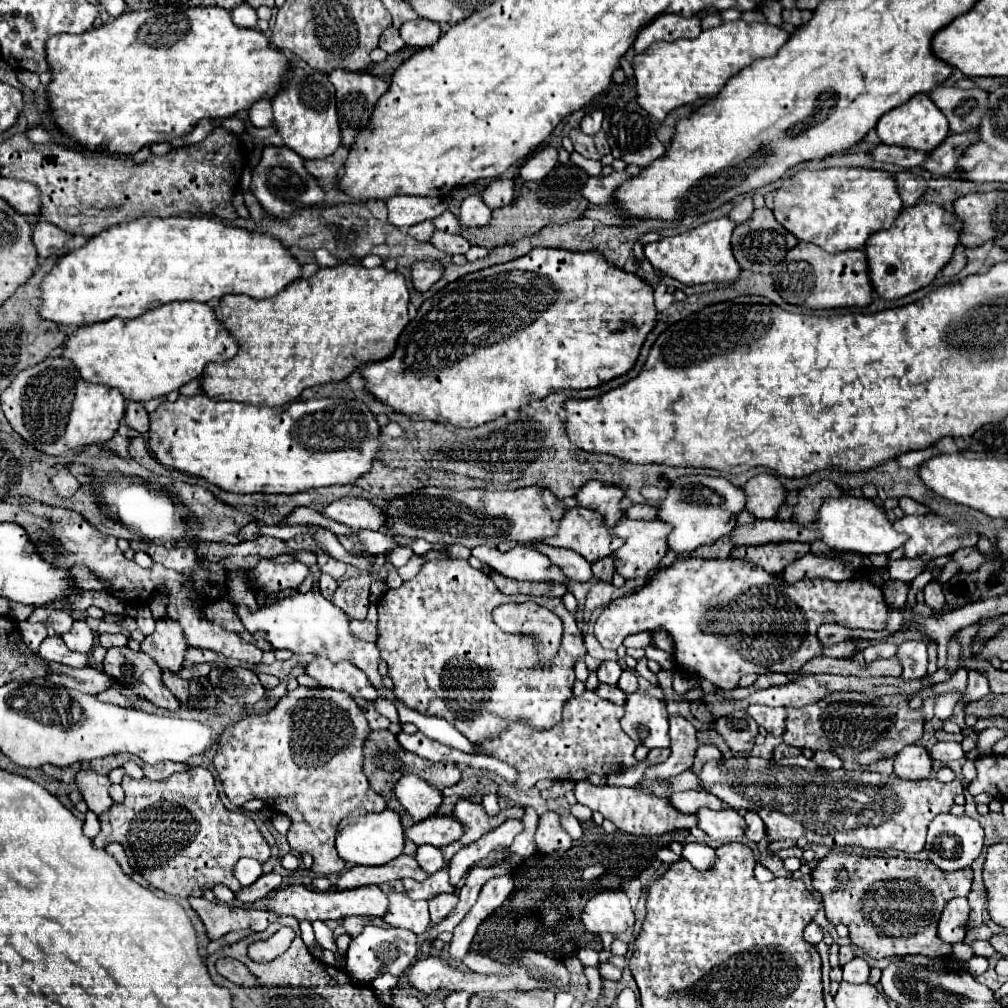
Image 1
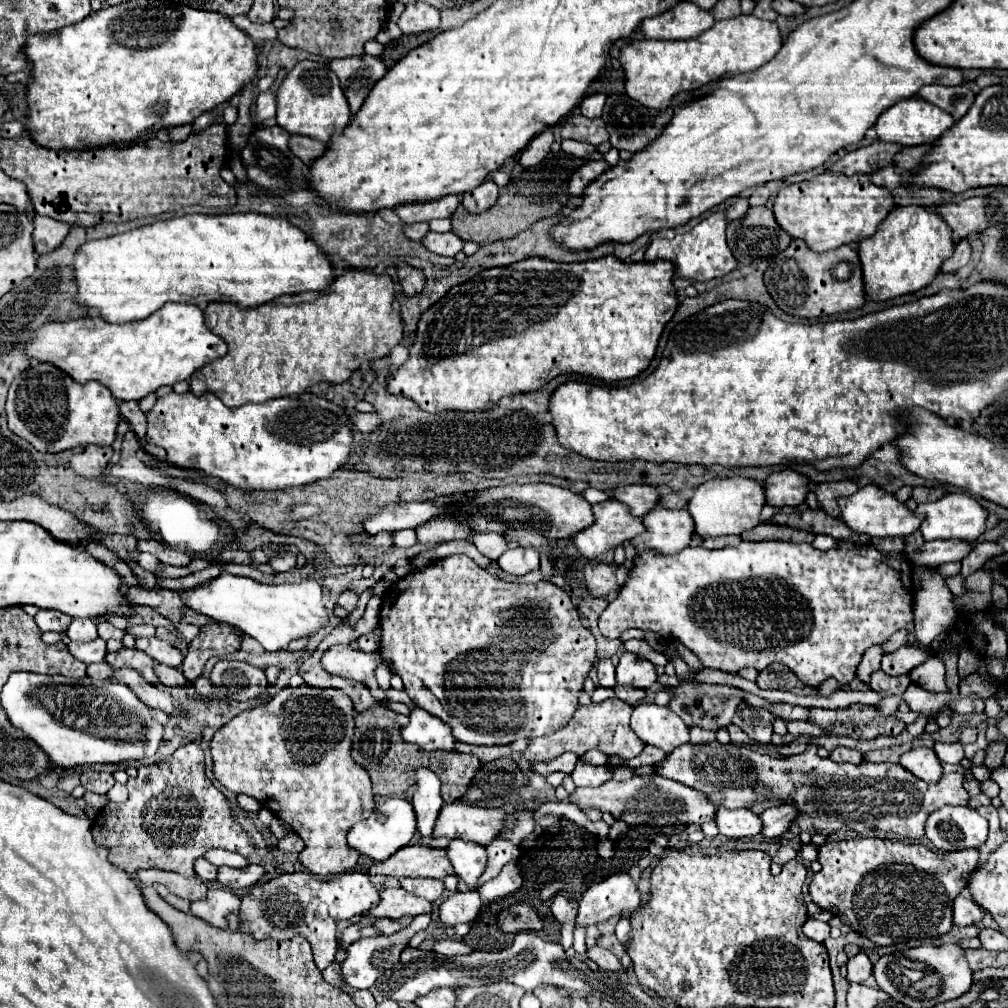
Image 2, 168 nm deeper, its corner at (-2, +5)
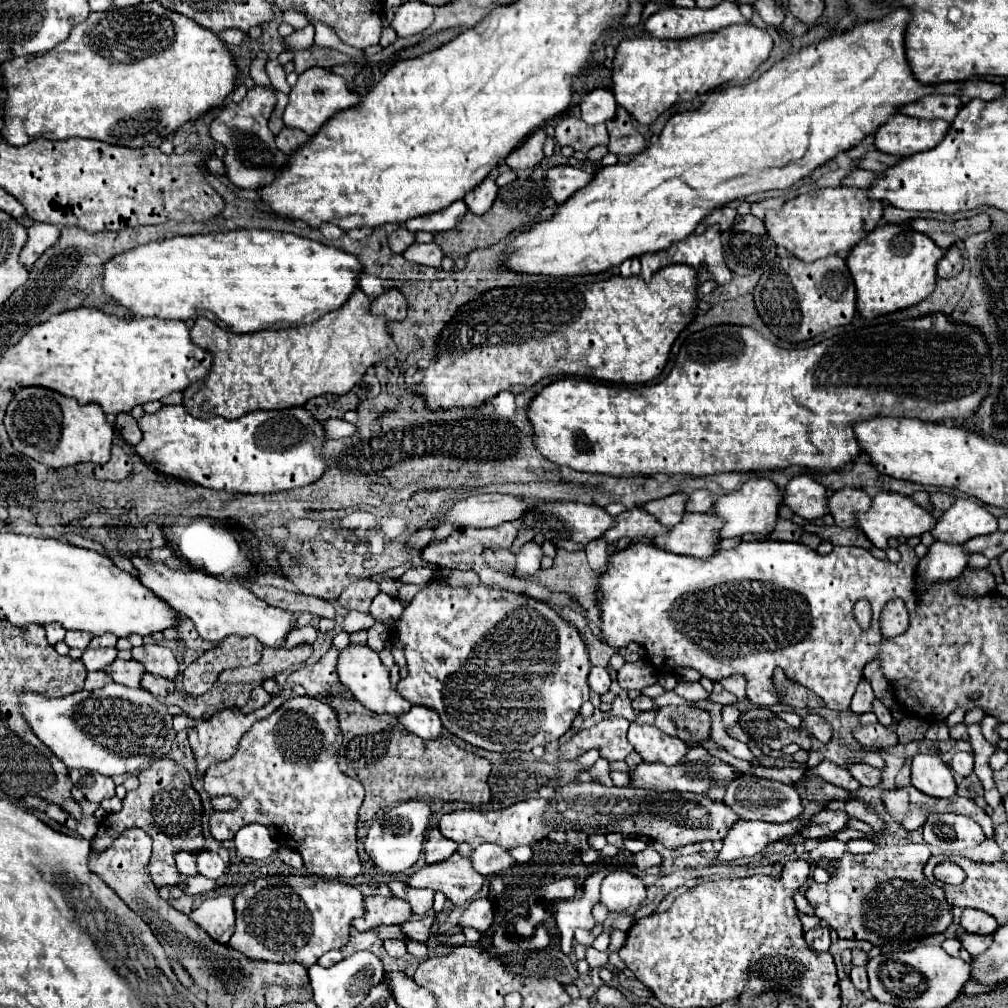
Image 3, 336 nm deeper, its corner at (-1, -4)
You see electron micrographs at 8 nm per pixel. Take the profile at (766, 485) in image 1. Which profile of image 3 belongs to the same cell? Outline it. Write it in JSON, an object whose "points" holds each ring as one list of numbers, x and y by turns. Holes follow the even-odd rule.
{"points":[[807,475,793,477,783,489,783,505,803,519,817,519,827,509,827,489]]}

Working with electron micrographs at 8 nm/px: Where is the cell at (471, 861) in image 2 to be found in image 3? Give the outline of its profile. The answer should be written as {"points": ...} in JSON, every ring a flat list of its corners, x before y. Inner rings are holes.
{"points":[[479,845,471,853,471,865,481,875,497,875,503,873,509,865,513,865,513,857,507,849,501,849,499,845]]}

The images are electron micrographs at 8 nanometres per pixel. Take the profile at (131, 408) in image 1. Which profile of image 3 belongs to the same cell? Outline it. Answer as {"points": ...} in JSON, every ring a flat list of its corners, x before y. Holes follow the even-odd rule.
{"points":[[119,413,115,425,117,425,119,433,123,435,123,439,125,439,129,445,137,445,137,443,141,441,141,429,139,429,137,421,135,421,129,413]]}

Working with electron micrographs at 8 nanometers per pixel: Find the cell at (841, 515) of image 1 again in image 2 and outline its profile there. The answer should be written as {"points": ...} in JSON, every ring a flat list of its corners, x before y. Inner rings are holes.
{"points":[[868,484,860,488,856,494,848,498,840,498,840,510,842,510,842,520,848,528,860,534,876,536,876,538,886,538,886,536,910,536,920,528,920,516,916,516,904,502,900,502,894,494,882,490,876,484]]}

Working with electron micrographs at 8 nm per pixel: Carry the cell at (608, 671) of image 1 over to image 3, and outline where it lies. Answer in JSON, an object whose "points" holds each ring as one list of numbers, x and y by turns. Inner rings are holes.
{"points":[[593,667,591,673,589,673,589,687,599,693,599,695,605,695,611,687,611,677,607,673,605,667]]}

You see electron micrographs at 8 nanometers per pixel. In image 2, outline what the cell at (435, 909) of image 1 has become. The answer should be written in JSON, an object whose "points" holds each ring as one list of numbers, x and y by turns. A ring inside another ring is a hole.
{"points":[[476,890,472,892,452,892,442,904,440,904,440,920,446,926,456,926,460,922,474,922,482,906,480,894]]}

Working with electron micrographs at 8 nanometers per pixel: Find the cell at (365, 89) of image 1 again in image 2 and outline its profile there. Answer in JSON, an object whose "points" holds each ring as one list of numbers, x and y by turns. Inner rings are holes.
{"points":[[368,54,332,60,330,68,340,78,340,84,348,98,352,114,360,110,372,86,386,74,386,66,382,64,382,60]]}

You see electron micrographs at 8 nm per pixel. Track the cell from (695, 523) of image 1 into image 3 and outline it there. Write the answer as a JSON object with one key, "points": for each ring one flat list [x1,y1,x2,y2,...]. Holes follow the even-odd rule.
{"points":[[749,479,747,483,741,485,741,489,721,495,713,505,713,515,723,519,723,527,719,533,721,539,741,537,745,533,769,535,775,529,777,511,781,507,781,501,783,501,781,489,777,489,775,483,771,483,769,479]]}

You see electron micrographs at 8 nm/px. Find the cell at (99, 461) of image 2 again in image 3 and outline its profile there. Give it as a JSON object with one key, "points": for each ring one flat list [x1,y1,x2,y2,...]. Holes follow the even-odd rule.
{"points":[[113,445,111,449,111,459,107,463,103,463,103,467,95,467,95,477,97,479,109,479,109,481,121,481,129,475,131,471,131,461,127,457,127,453,119,447,119,445]]}

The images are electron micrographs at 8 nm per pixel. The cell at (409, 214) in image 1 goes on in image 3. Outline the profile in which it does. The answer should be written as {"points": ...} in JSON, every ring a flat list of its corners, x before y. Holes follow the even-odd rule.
{"points":[[455,201,455,205,449,205,447,209,439,211,439,213,431,213,427,217,417,217,417,219,409,219,405,223,405,227,413,233,419,231,429,231,429,233,439,233,439,231,447,231,453,229,465,215,467,205,463,201]]}

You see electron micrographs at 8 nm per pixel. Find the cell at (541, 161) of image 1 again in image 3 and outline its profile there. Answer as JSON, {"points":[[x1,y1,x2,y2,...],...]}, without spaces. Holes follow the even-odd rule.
{"points":[[537,129,531,137,527,137,527,141,523,141,523,145,519,145,519,149,515,149,505,163,513,169,513,171,527,171,537,167,543,161,543,145,545,145,545,131]]}

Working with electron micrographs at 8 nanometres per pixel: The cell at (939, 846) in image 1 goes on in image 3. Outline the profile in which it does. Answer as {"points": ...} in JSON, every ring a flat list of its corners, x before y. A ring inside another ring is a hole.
{"points":[[931,813,923,825,925,843,941,851,965,851,985,841,981,827,965,817,955,813]]}

